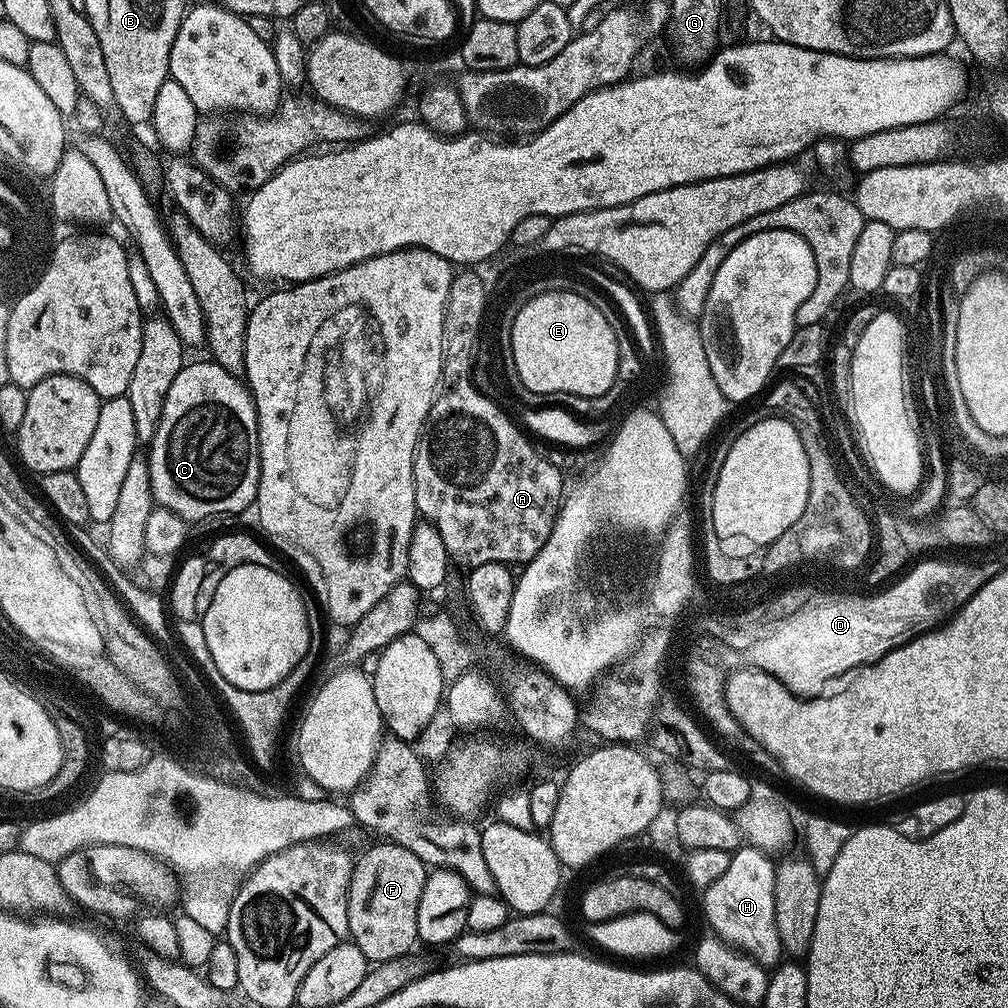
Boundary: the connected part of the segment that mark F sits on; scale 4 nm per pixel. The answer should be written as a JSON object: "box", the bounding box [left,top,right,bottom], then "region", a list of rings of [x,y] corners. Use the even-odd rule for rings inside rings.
{"box":[348,843,429,964],"region":[[[380,843],[355,857],[348,887],[348,936],[372,964],[402,958],[418,944],[418,902],[429,874],[418,855],[398,844]]]}

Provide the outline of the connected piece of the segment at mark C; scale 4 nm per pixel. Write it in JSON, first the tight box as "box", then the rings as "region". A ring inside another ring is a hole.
{"box":[146,358,260,522],"region":[[[204,358],[197,364],[185,363],[178,378],[174,378],[149,448],[152,449],[147,449],[146,455],[152,499],[159,507],[181,516],[185,522],[208,520],[227,512],[244,512],[247,508],[249,511],[255,505],[260,485],[260,428],[256,424],[256,405],[252,402],[251,391],[211,359]]]}

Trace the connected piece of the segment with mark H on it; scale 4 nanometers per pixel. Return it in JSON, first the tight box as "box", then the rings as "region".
{"box":[702,848,782,966],"region":[[[737,848],[730,858],[730,866],[726,866],[726,874],[722,874],[718,882],[703,889],[702,896],[704,916],[712,927],[709,929],[715,935],[756,963],[776,966],[782,960],[778,926],[774,922],[774,882],[777,865],[768,860],[771,860],[769,853],[761,852],[758,848]]]}

